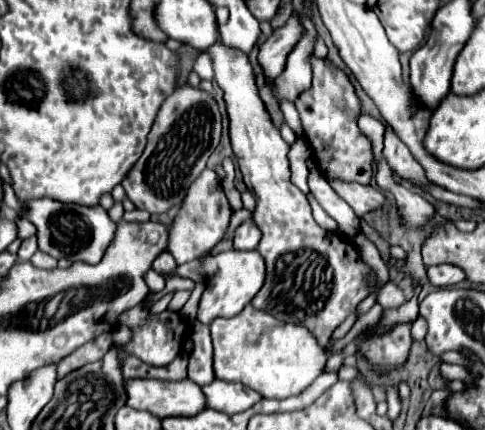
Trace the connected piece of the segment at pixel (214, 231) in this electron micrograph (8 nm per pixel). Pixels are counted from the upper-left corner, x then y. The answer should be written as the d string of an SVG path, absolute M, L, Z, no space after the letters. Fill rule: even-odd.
M206 169L194 181L194 185L190 185L184 205L180 207L178 215L172 221L172 235L170 235L168 251L172 253L176 263L182 265L182 263L194 261L194 259L210 253L222 241L222 237L228 229L228 223L230 223L230 215L232 215L232 207L226 199L226 193L222 191L220 179L216 177L214 171Z

